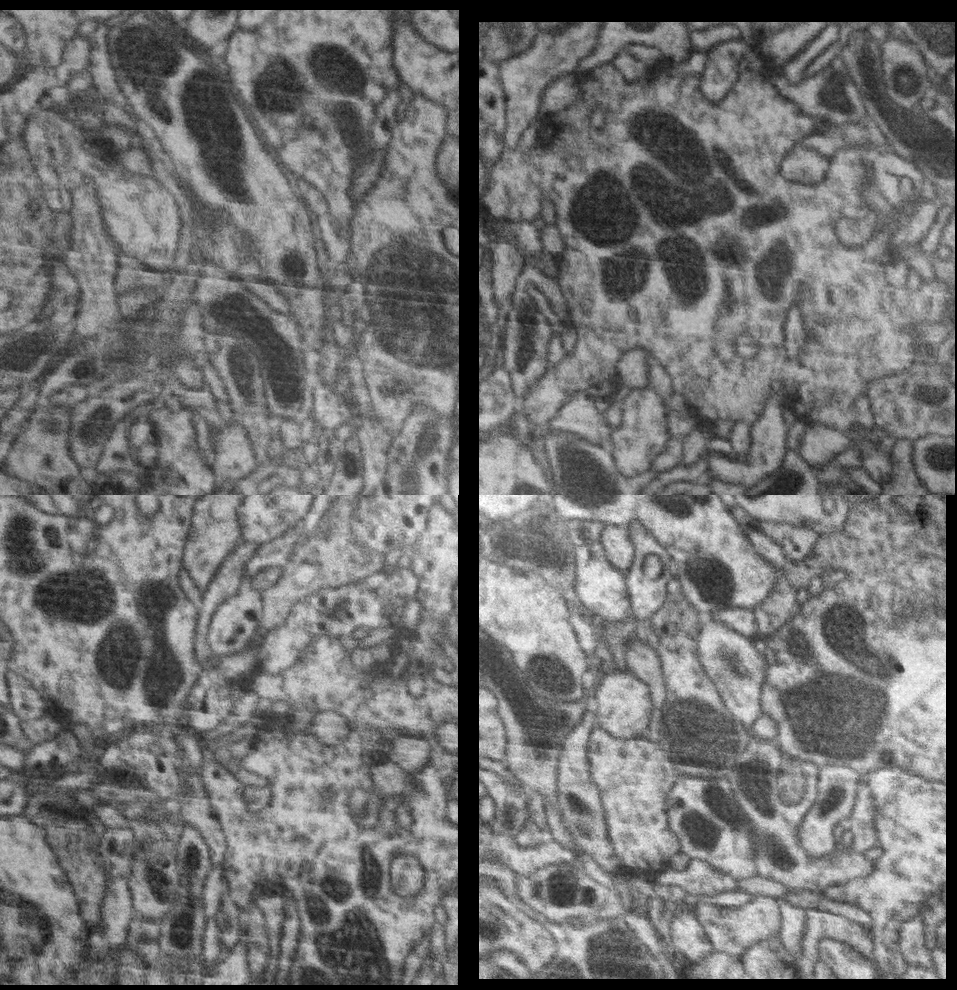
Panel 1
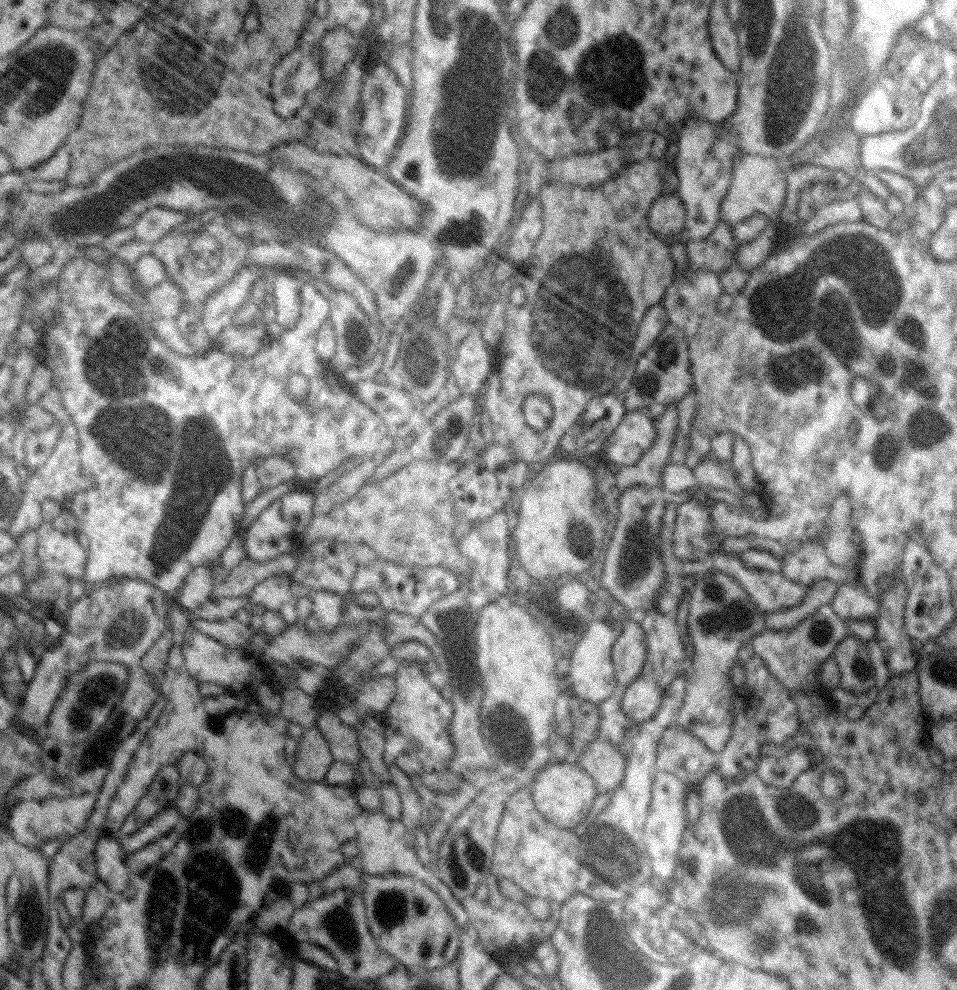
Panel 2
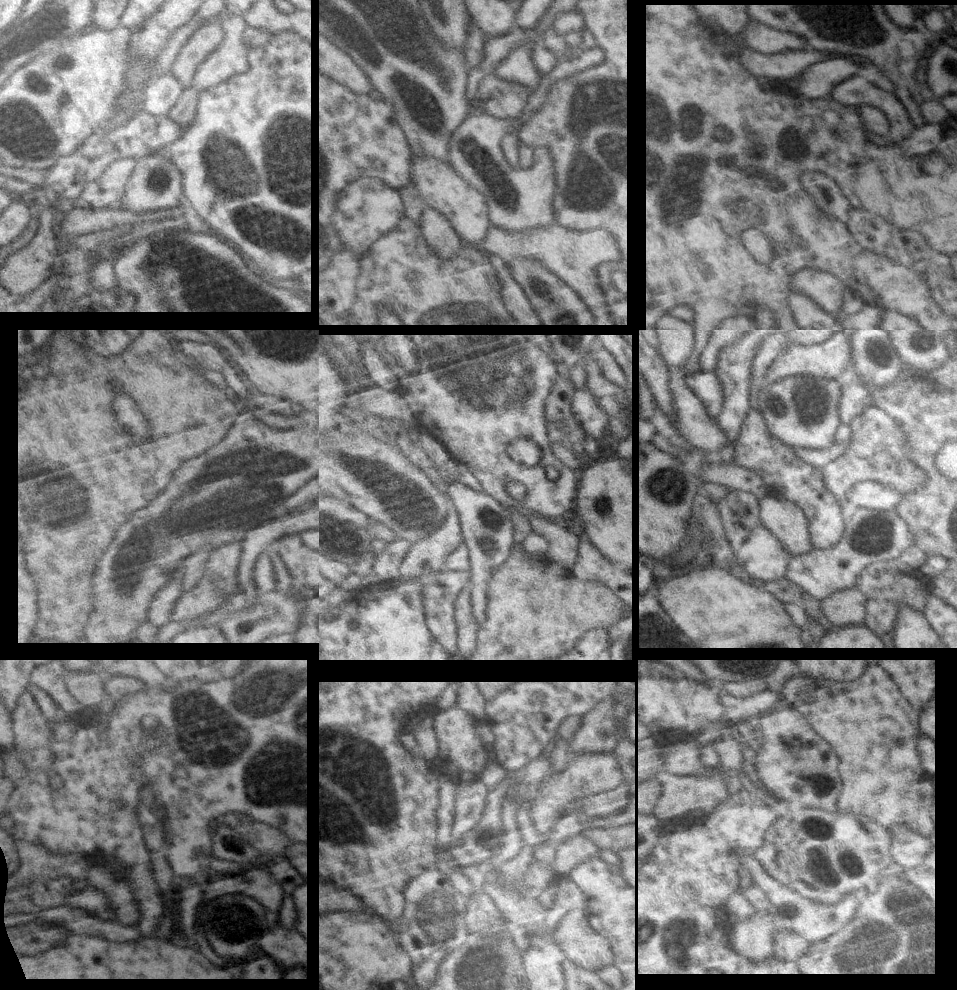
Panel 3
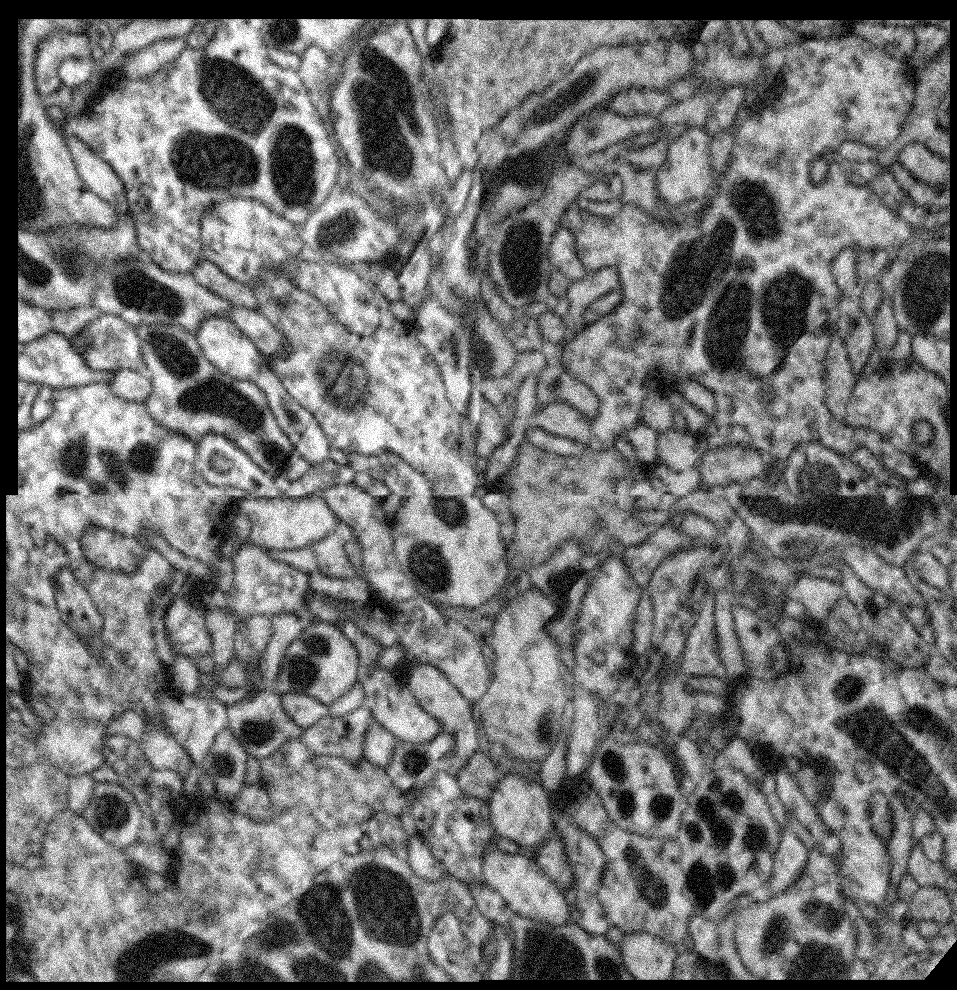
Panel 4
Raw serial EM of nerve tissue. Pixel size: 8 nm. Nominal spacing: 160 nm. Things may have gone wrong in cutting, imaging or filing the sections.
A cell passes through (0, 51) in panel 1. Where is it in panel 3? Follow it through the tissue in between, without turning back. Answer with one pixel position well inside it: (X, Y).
(23, 272)

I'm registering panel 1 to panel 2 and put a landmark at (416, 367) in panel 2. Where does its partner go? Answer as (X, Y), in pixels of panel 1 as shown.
(292, 424)

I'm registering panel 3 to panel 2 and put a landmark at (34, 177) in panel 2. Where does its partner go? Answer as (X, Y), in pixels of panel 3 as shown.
(19, 684)

